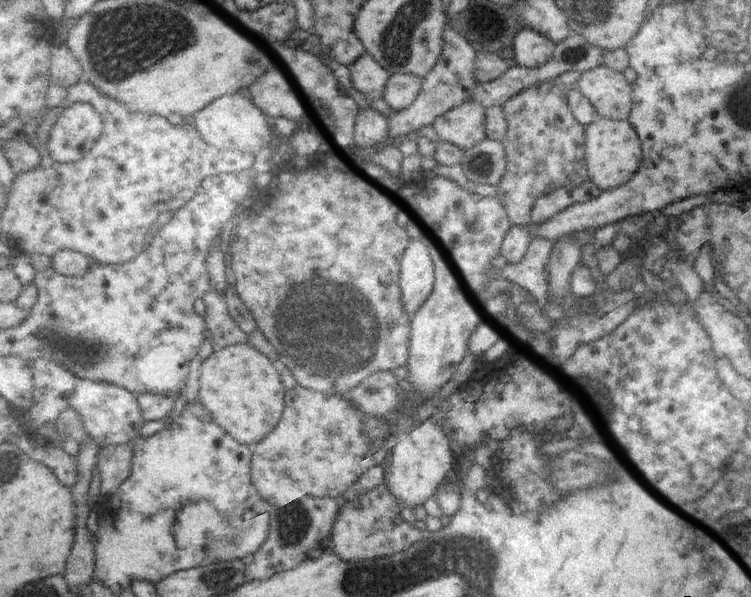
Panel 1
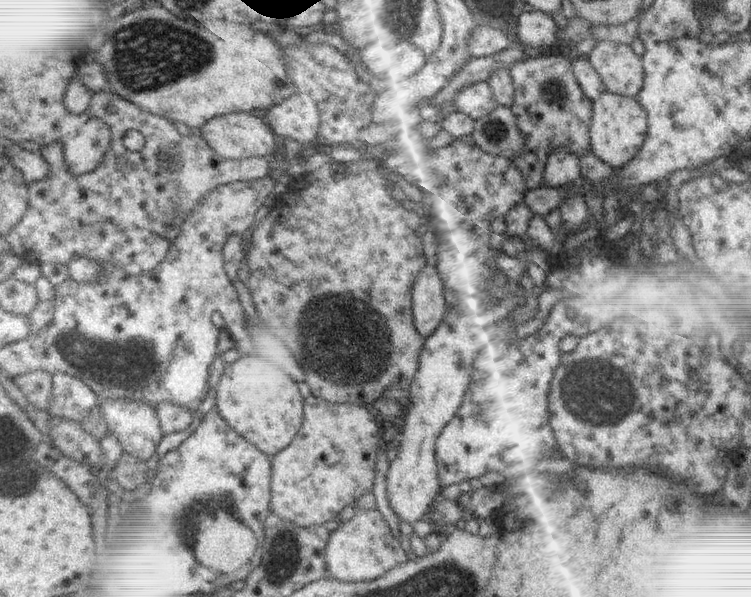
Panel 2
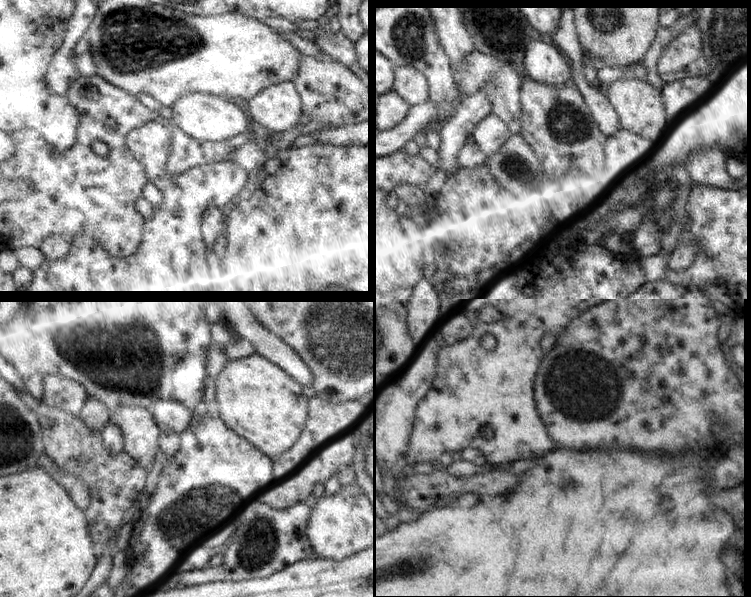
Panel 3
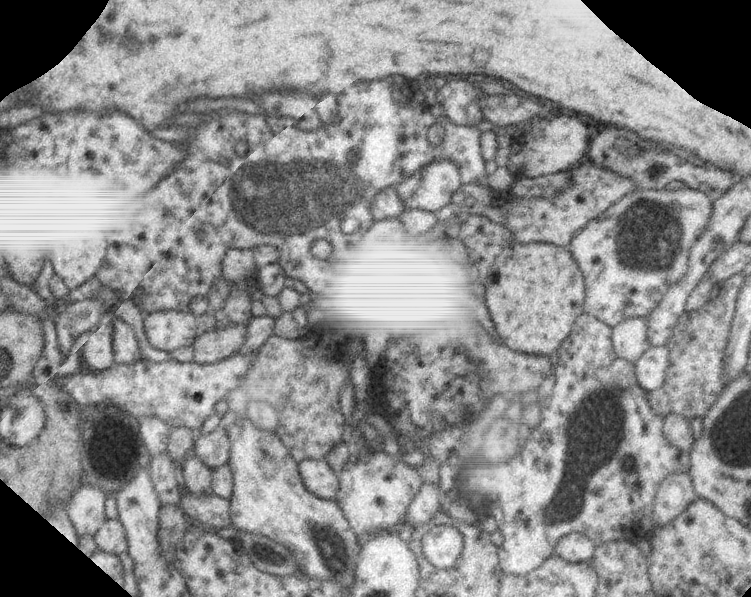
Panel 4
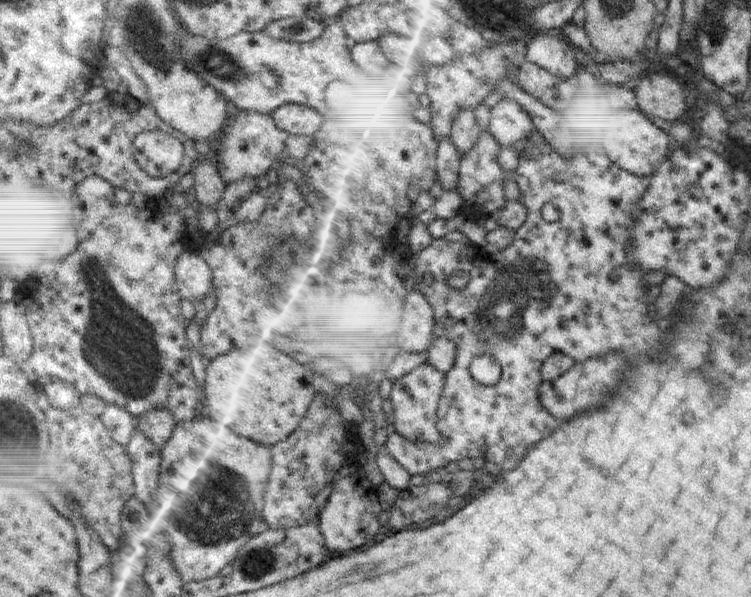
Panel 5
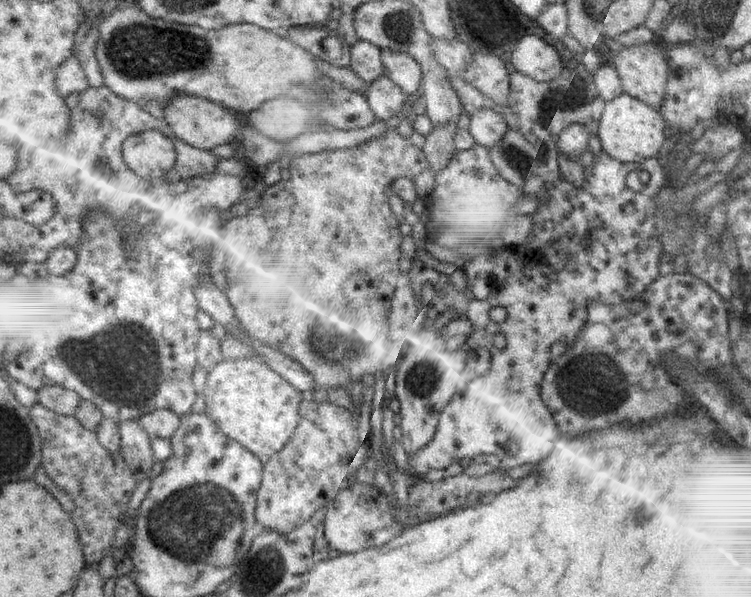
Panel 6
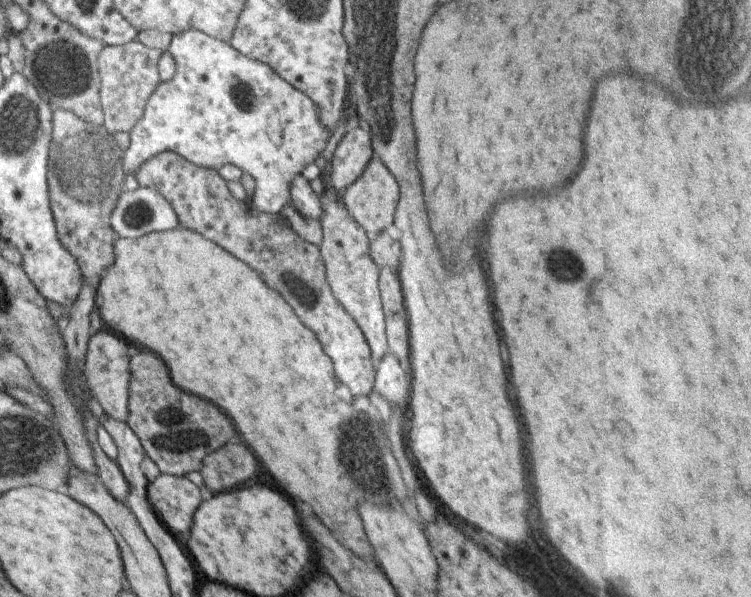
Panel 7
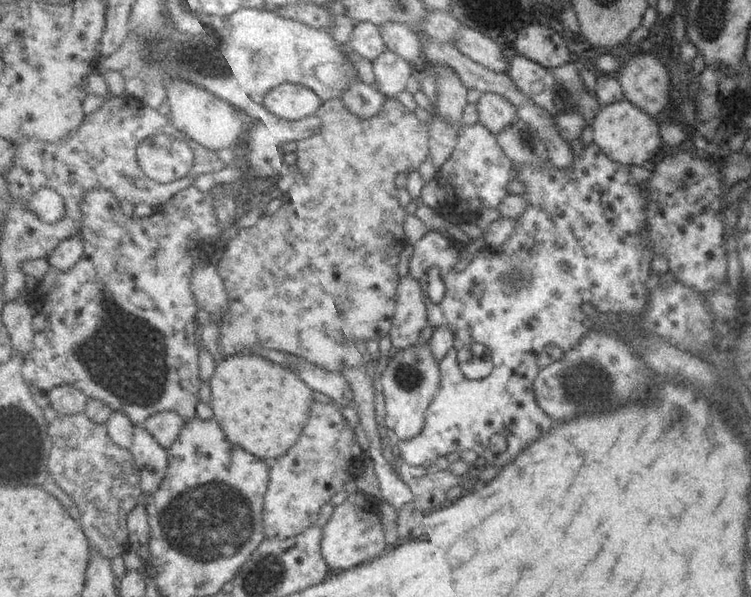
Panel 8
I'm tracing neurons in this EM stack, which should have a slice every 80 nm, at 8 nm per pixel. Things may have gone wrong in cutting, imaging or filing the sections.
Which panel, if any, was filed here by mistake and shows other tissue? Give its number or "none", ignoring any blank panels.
7

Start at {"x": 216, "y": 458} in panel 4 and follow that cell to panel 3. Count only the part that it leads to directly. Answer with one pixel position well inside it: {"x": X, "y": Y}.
{"x": 392, "y": 110}

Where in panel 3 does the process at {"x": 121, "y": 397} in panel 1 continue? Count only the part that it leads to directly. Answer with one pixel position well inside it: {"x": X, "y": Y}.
{"x": 140, "y": 427}

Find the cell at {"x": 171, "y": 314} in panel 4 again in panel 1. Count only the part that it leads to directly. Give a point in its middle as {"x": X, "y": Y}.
{"x": 466, "y": 125}

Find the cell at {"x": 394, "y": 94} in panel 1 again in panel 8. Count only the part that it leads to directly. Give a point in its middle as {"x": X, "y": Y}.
{"x": 398, "y": 38}

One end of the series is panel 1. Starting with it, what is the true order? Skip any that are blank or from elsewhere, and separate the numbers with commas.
1, 2, 3, 6, 8, 5, 4

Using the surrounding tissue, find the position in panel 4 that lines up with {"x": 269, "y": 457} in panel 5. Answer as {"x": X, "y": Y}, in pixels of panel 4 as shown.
{"x": 574, "y": 242}

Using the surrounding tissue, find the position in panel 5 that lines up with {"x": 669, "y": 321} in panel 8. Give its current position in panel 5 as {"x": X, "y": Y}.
{"x": 678, "y": 328}

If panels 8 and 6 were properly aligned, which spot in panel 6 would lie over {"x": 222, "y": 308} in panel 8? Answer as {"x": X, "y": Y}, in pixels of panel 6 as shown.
{"x": 216, "y": 309}

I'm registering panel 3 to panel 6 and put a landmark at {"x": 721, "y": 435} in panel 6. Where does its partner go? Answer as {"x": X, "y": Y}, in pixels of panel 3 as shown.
{"x": 716, "y": 441}

